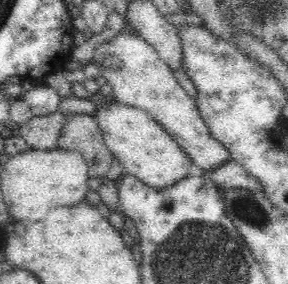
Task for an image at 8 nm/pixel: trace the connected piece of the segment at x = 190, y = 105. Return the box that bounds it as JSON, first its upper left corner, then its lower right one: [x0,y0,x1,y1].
[90,31,229,171]

